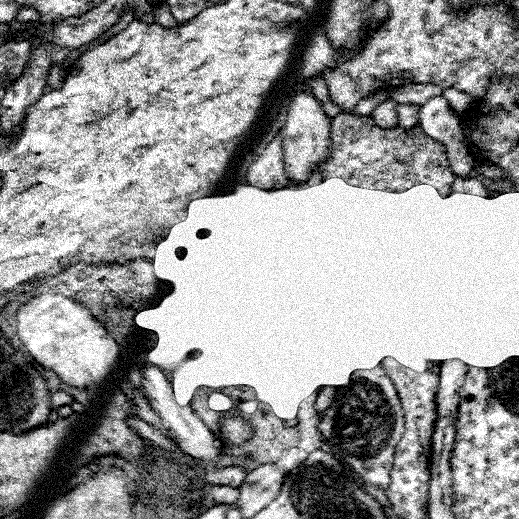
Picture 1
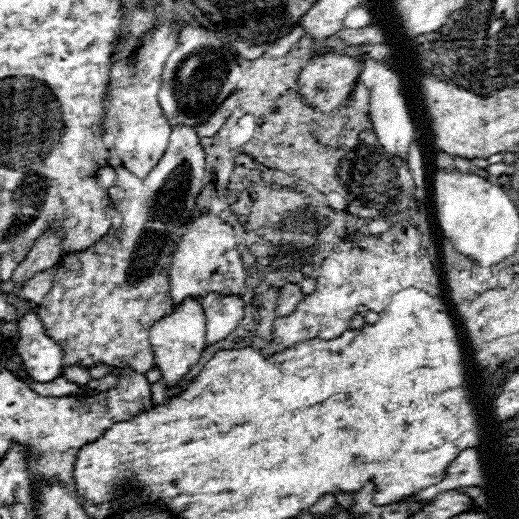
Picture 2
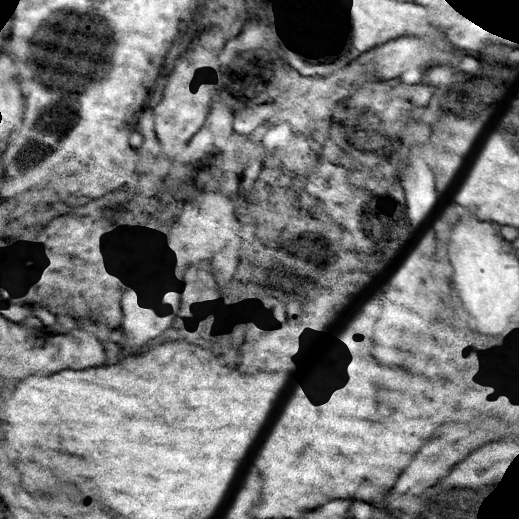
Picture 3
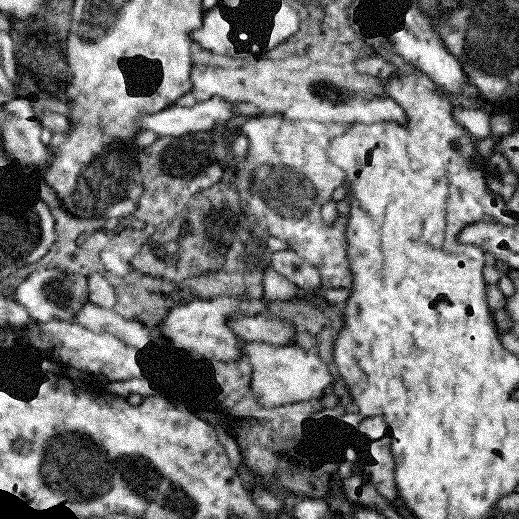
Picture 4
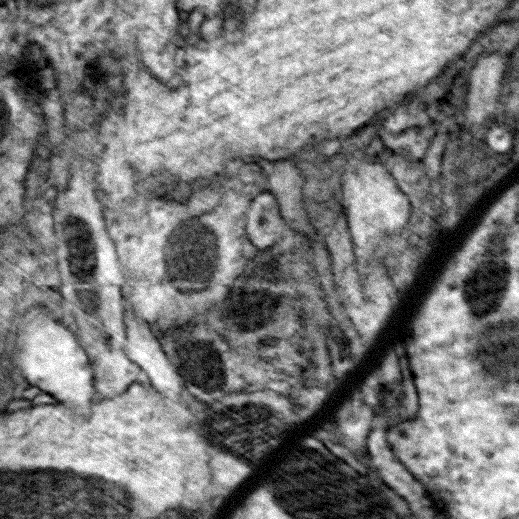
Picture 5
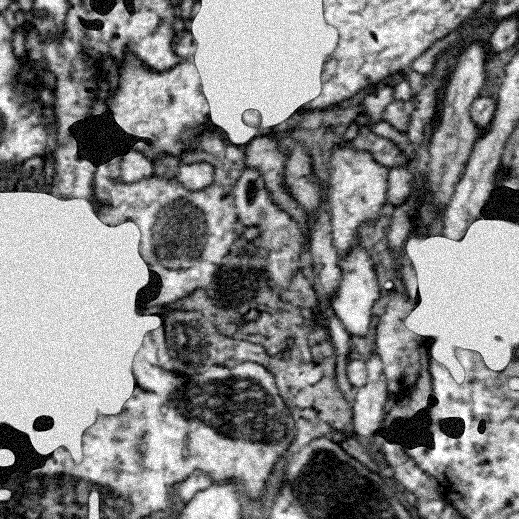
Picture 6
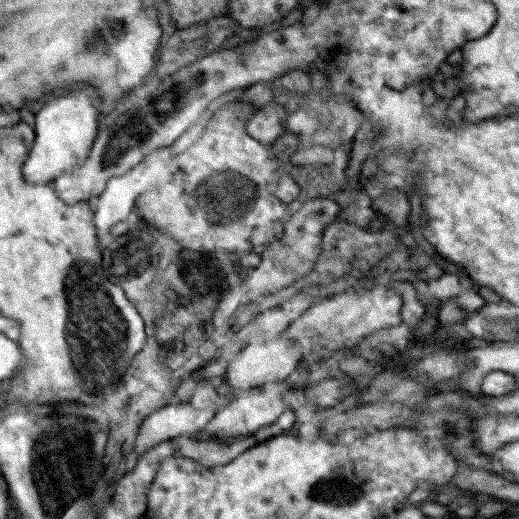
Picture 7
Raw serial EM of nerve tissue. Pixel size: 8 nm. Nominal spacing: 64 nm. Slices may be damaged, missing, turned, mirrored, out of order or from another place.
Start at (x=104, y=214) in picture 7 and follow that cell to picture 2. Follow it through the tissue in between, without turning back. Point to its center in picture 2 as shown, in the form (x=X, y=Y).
(x=388, y=108)

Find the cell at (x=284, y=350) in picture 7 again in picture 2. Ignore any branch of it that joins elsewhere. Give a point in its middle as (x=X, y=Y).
(x=205, y=261)

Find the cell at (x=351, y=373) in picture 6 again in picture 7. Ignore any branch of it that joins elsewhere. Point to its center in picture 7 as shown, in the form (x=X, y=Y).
(x=205, y=396)

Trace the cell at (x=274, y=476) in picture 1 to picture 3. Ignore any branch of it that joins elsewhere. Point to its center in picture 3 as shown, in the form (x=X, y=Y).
(x=411, y=51)

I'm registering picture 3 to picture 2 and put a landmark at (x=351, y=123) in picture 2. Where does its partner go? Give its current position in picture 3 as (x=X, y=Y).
(x=382, y=173)

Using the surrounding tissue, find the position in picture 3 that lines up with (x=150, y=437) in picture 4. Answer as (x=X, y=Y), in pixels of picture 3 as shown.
(x=97, y=129)

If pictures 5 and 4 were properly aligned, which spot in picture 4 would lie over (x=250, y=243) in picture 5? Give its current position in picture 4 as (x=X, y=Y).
(x=279, y=249)

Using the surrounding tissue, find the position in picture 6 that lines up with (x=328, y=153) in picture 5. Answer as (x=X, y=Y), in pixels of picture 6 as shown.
(x=311, y=127)

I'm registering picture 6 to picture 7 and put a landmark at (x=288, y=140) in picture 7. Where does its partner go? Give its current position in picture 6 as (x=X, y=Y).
(x=156, y=149)

